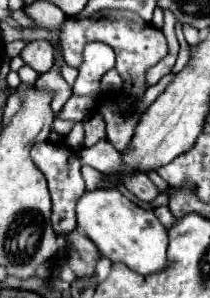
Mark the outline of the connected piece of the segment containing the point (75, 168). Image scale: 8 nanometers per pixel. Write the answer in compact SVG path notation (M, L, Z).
M64 141L60 143L38 143L32 147L32 159L36 163L36 167L46 175L48 181L48 189L52 200L52 213L50 222L54 225L54 231L60 235L68 233L70 229L76 227L76 215L74 215L74 201L86 191L84 187L84 179L80 175L80 159L74 153L72 147L68 147Z

